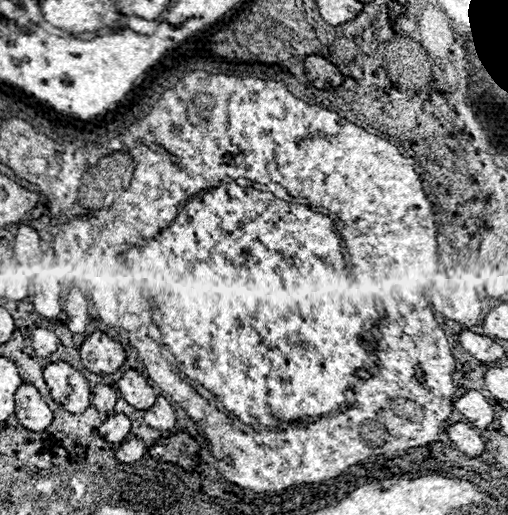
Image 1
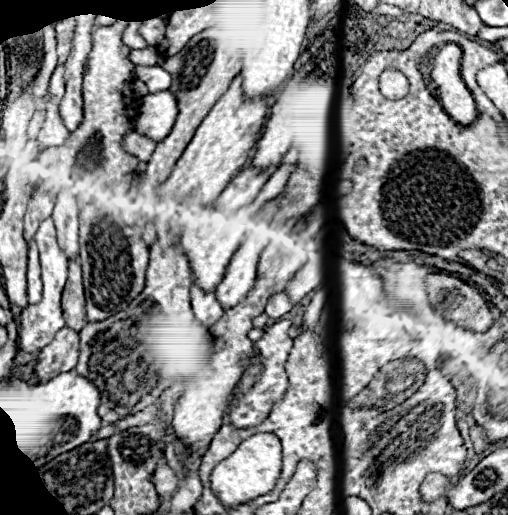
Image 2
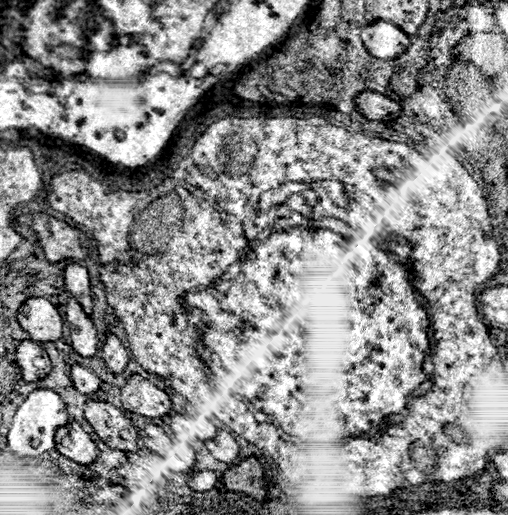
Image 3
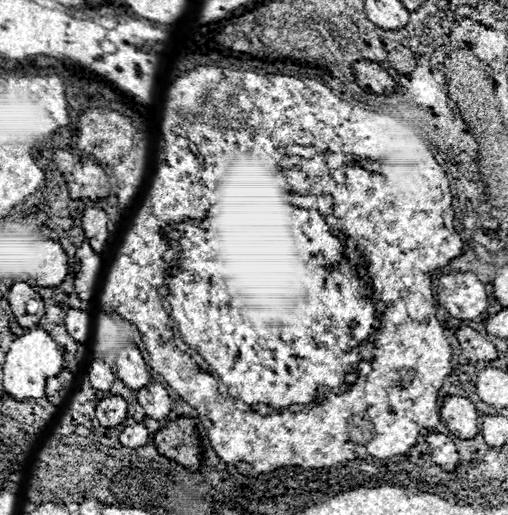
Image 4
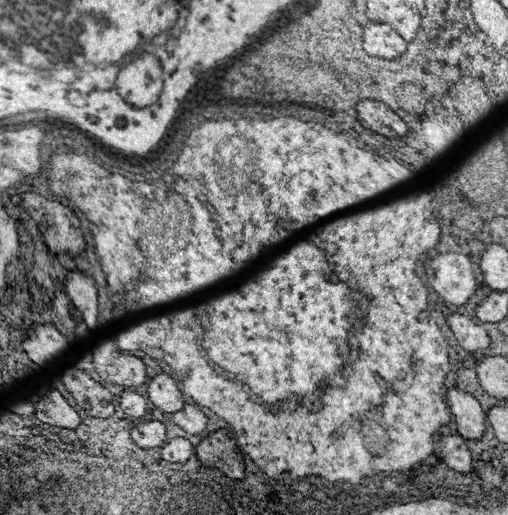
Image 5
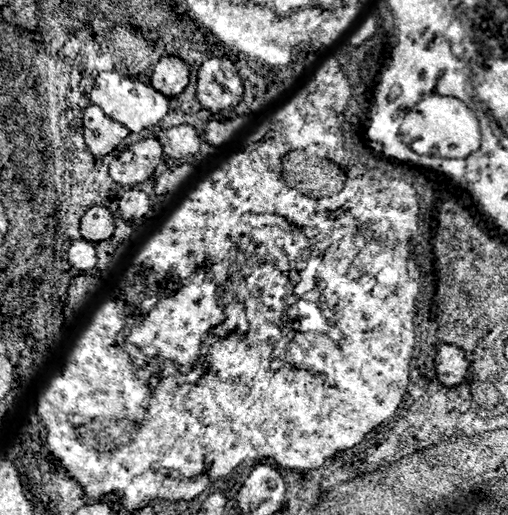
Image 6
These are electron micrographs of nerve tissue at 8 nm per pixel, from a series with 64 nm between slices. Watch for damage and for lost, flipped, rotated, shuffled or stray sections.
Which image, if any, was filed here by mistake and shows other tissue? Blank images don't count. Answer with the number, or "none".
2

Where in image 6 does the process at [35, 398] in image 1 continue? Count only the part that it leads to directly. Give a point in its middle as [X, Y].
[99, 132]

